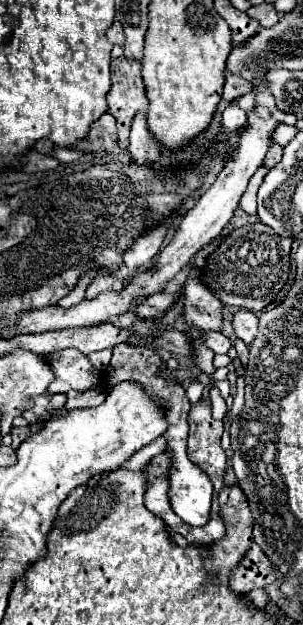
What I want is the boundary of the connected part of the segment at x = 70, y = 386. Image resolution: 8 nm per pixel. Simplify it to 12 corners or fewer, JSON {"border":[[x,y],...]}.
{"border":[[83,352],[49,354],[55,380],[47,392],[85,392],[99,372]]}

